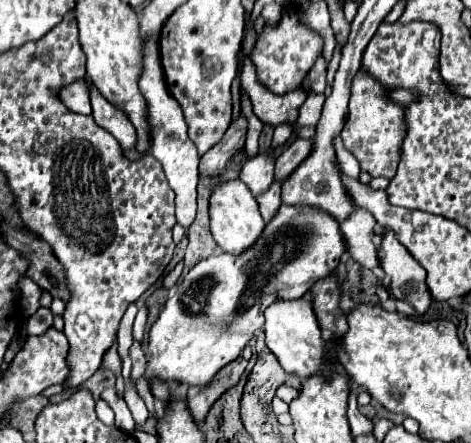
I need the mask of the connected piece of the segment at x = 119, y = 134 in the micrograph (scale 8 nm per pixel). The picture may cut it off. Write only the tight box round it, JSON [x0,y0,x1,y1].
[89,85,137,149]

